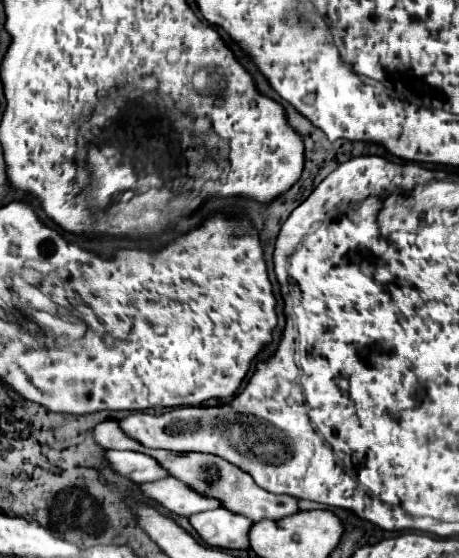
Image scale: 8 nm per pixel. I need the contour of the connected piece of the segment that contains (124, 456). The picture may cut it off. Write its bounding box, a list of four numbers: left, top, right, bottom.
[103,450,167,482]

